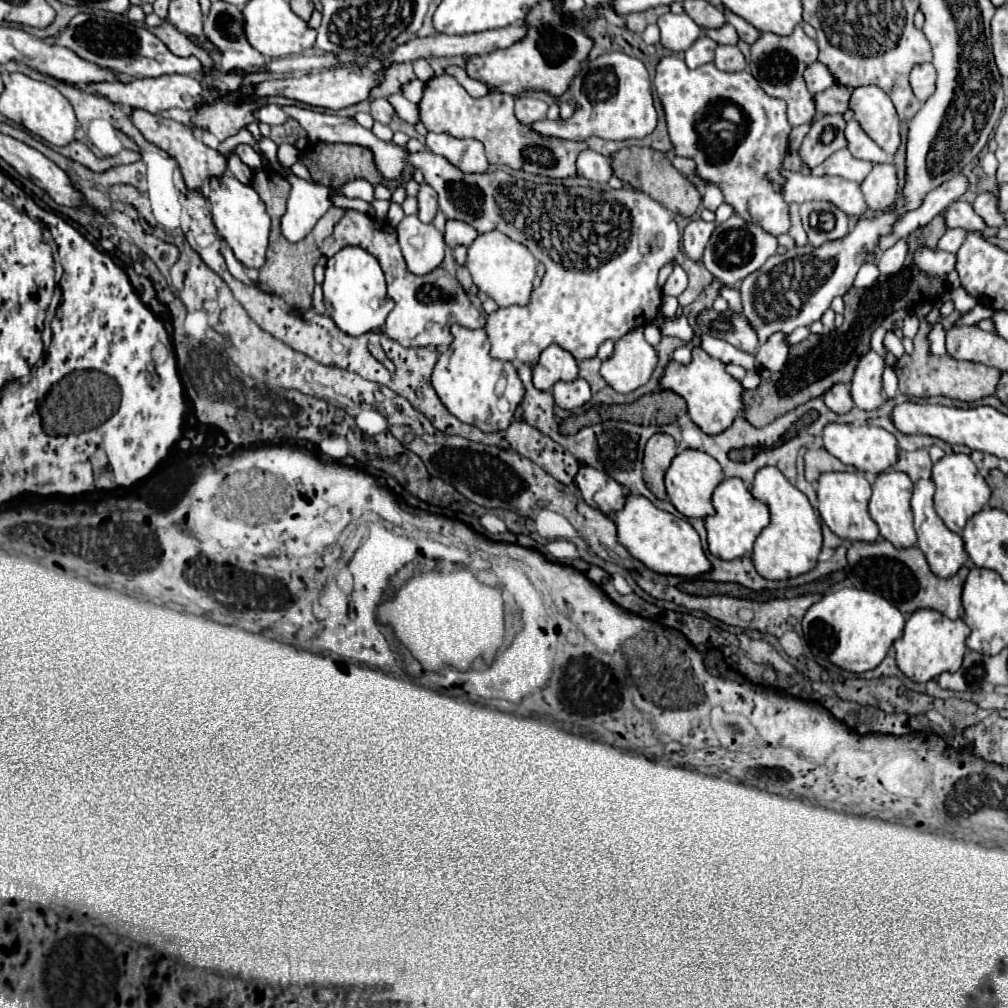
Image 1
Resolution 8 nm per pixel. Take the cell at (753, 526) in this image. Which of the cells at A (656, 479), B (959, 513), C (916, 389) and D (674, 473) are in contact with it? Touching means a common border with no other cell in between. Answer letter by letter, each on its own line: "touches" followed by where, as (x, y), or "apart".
A: apart
B: apart
C: apart
D: touches (711, 499)

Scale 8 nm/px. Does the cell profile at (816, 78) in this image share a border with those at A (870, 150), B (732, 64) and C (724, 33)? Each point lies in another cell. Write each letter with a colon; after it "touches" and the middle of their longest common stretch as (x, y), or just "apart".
A: apart
B: apart
C: apart

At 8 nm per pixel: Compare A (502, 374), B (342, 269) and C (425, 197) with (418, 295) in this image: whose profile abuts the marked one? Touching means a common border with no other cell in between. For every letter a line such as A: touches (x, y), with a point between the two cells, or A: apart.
A: touches (461, 325)
B: touches (381, 269)
C: apart

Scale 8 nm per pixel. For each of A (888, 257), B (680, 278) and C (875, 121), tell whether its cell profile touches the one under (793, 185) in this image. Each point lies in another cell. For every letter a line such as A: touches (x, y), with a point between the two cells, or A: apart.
A: apart
B: apart
C: apart

